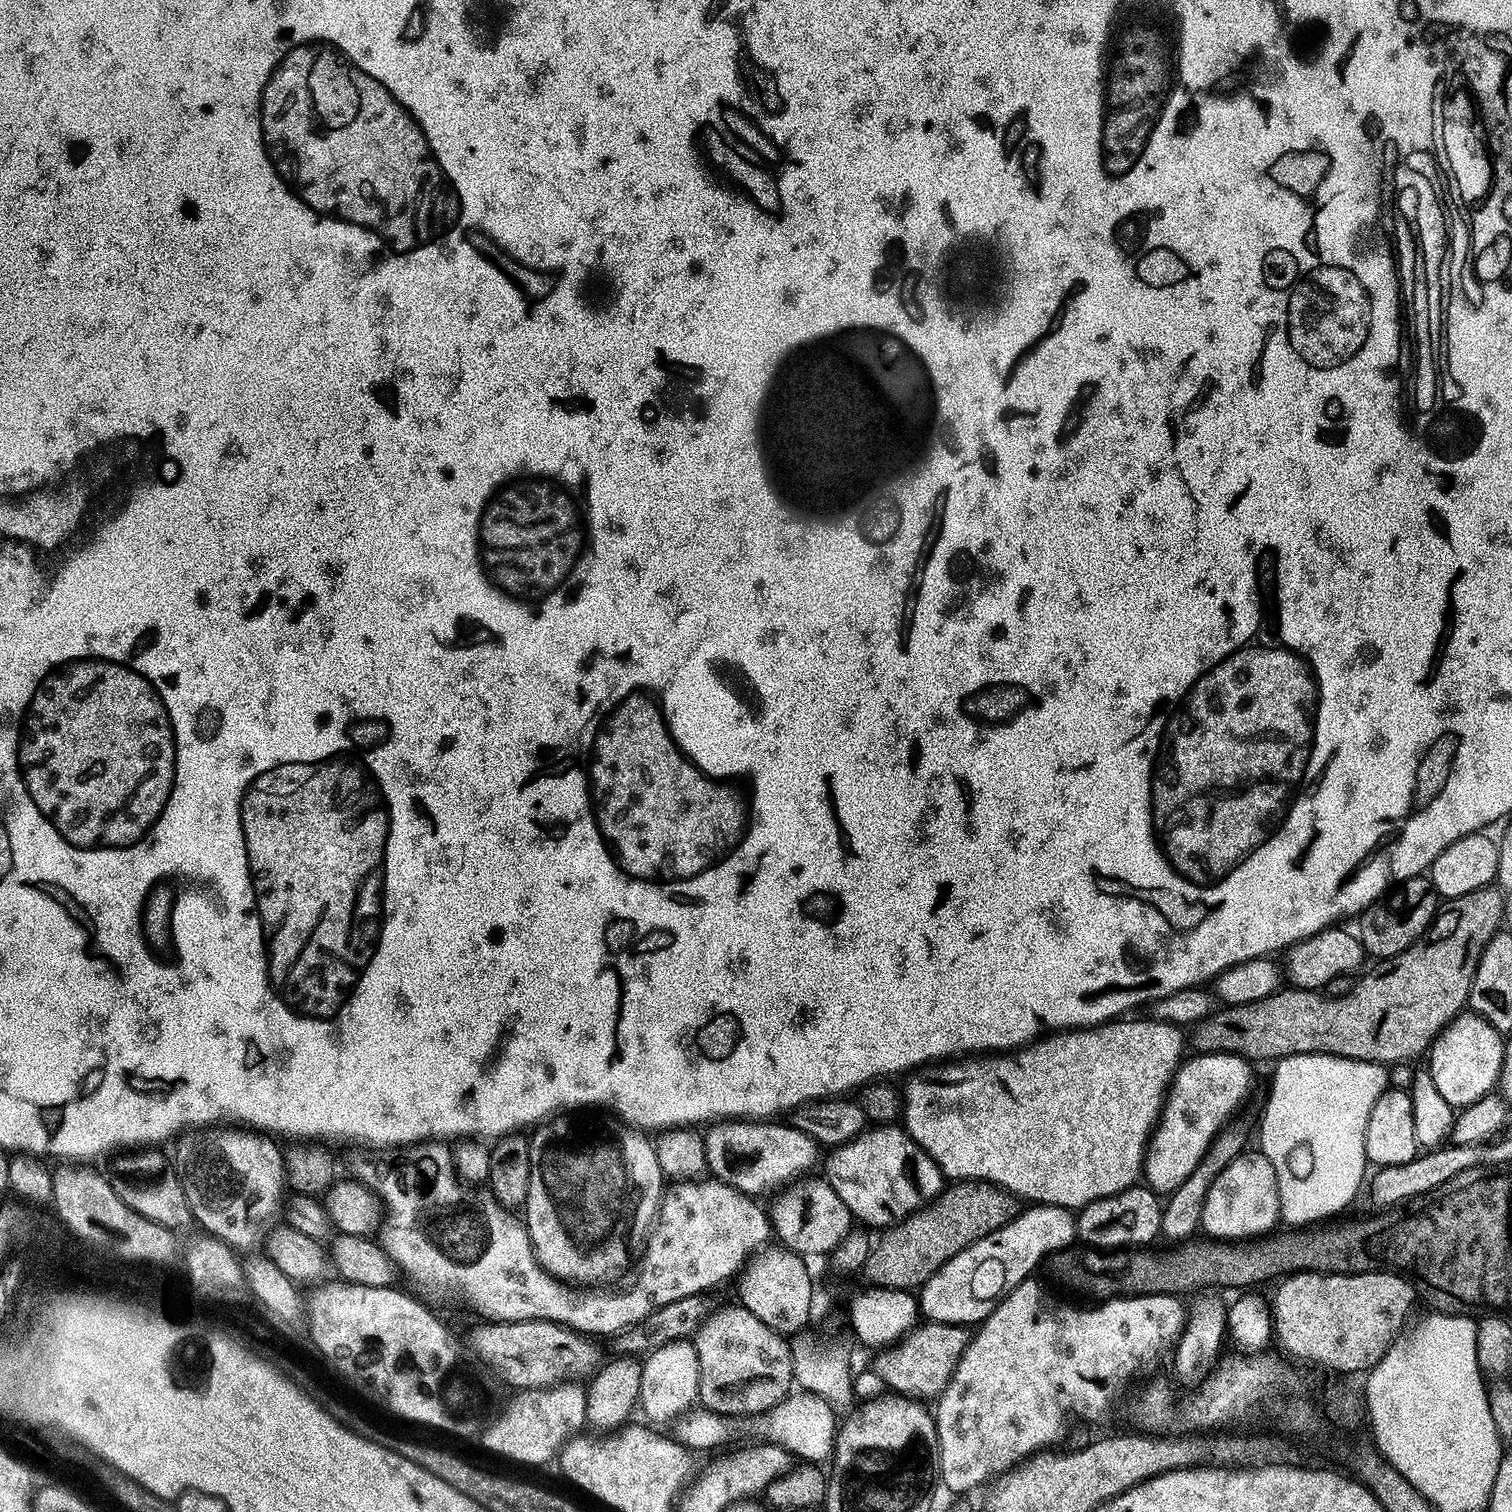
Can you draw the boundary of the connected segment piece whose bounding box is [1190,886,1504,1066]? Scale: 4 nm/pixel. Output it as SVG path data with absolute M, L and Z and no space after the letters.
M1489 886L1487 888L1479 888L1478 890L1470 890L1470 894L1462 894L1458 898L1447 901L1437 911L1436 918L1432 922L1432 927L1427 928L1410 946L1406 946L1406 950L1402 950L1402 954L1394 954L1393 956L1381 959L1380 964L1373 970L1369 976L1364 976L1353 983L1352 988L1344 996L1329 996L1321 994L1316 990L1309 990L1307 988L1294 988L1291 986L1281 987L1279 990L1272 993L1272 995L1255 1000L1249 1004L1234 1004L1231 1006L1221 1007L1221 1012L1213 1011L1211 1014L1204 1017L1191 1029L1190 1044L1196 1047L1195 1051L1200 1054L1207 1054L1209 1052L1226 1052L1229 1056L1242 1056L1249 1062L1255 1060L1269 1060L1275 1062L1281 1056L1297 1056L1298 1054L1314 1054L1321 1052L1327 1056L1341 1056L1342 1058L1350 1058L1351 1060L1361 1060L1362 1062L1370 1062L1371 1064L1383 1064L1391 1066L1393 1064L1403 1064L1405 1062L1415 1061L1415 1056L1422 1057L1432 1047L1433 1041L1445 1028L1448 1023L1456 1019L1465 1011L1468 1003L1468 995L1470 994L1470 986L1474 982L1474 974L1478 962L1482 958L1482 950L1490 942L1490 938L1494 938L1494 934L1501 931L1504 924L1504 894L1499 887Z

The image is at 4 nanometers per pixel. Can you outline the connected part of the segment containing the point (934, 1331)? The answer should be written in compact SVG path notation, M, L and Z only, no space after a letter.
M936 1321L923 1324L914 1328L900 1343L883 1349L872 1368L886 1386L892 1387L889 1389L904 1396L927 1400L926 1398L933 1399L943 1393L972 1334L965 1325Z

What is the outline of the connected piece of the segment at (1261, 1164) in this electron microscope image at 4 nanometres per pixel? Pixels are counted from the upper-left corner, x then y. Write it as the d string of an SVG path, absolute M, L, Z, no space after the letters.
M1255 1154L1248 1164L1233 1162L1214 1178L1210 1190L1206 1194L1206 1202L1202 1206L1200 1228L1209 1237L1225 1242L1239 1242L1245 1238L1259 1238L1271 1233L1280 1220L1280 1195L1278 1194L1278 1178L1274 1166L1270 1166L1270 1158L1263 1154Z

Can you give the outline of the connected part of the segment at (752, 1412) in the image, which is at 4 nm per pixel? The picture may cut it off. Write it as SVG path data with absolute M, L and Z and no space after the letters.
M717 1307L696 1332L694 1343L700 1367L698 1400L707 1411L723 1416L759 1416L772 1411L793 1391L789 1341L744 1307Z

